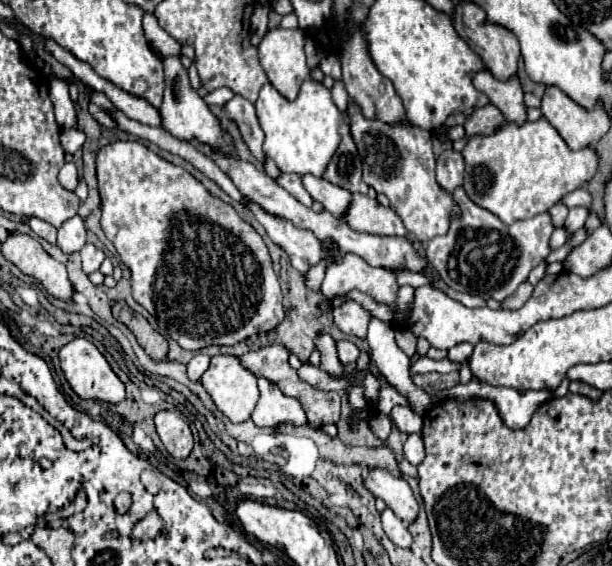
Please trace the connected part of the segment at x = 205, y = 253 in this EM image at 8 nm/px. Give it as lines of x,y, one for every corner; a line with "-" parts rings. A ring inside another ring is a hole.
115,141
115,143
109,143
109,145
101,147
99,153
97,153
97,181
99,181
101,211
103,211
101,227
103,227
105,235
107,235
107,239
115,245
121,261
131,271
133,299
137,303
141,303
159,321
159,327
163,331
167,331
169,337
175,339
183,349
197,351
197,349
203,349
207,345
235,345
235,343
239,343
239,341
243,341
243,339
247,339
251,335
269,333
283,321
283,317
285,317
283,293
281,293
279,277
277,277
277,273
273,269
273,261
271,261
271,255
269,255
269,249
267,249
263,237
249,223
245,223
229,203
221,201
215,195
211,195
207,191
207,187
201,181
197,181
187,169
165,161
157,153
153,153
149,147
145,147
143,143

